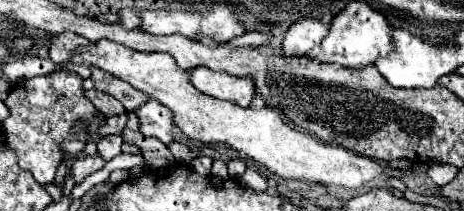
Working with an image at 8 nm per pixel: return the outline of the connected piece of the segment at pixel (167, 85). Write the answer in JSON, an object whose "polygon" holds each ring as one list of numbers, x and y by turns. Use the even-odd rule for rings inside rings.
{"polygon":[[99,40,89,46,81,46,73,54,75,64,91,64,97,66,125,82,129,82,133,88,143,90,149,94,149,98,161,102,163,106,171,108,175,114,175,124,189,136,201,142,223,142,231,146,233,150,243,152,245,156,253,158,261,166,265,166,269,172,287,178,297,180,303,184,327,184,327,186,343,186,343,188,361,188,367,182,373,182,375,178,387,178,391,176,391,168,385,164,379,164,371,158,359,156,351,150,325,144,309,134,297,132,295,128,287,126,279,114,271,108,241,108,227,100,217,100,213,96,207,96,199,92,191,82,183,68,177,66,177,62,169,54,159,52,137,52,127,46,119,46,111,40]]}

